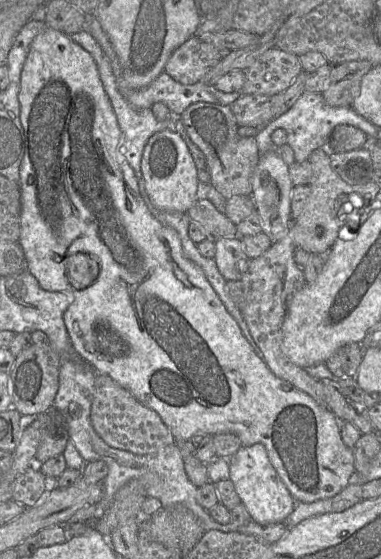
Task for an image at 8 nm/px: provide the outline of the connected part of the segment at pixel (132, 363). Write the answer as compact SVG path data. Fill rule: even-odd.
M46 27L30 45L21 73L18 99L20 120L26 140L18 182L21 192L21 232L18 243L25 255L28 271L37 279L42 289L53 292L67 291L73 294L73 301L64 312L63 320L74 350L91 364L98 374L110 376L130 391L139 402L156 411L176 441L185 442L194 435L233 433L239 437L242 446L256 443L265 446L271 464L296 501L311 503L340 493L355 478L354 451L342 440L341 422L326 406L319 404L289 382L278 378L269 369L264 360L255 353L239 325L207 280L203 270L185 257L176 230L161 224L150 213L140 194L137 177L124 155L122 133L92 56L69 35ZM76 253L89 254L100 266L97 279L82 291L74 291L65 276L64 264L71 255Z

